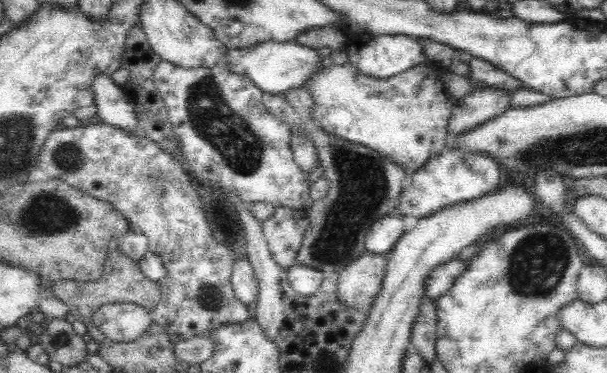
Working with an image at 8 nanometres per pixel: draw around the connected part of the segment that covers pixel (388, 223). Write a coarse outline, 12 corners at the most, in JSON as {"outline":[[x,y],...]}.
{"outline":[[402,217],[378,218],[366,252],[388,255],[404,235]]}

